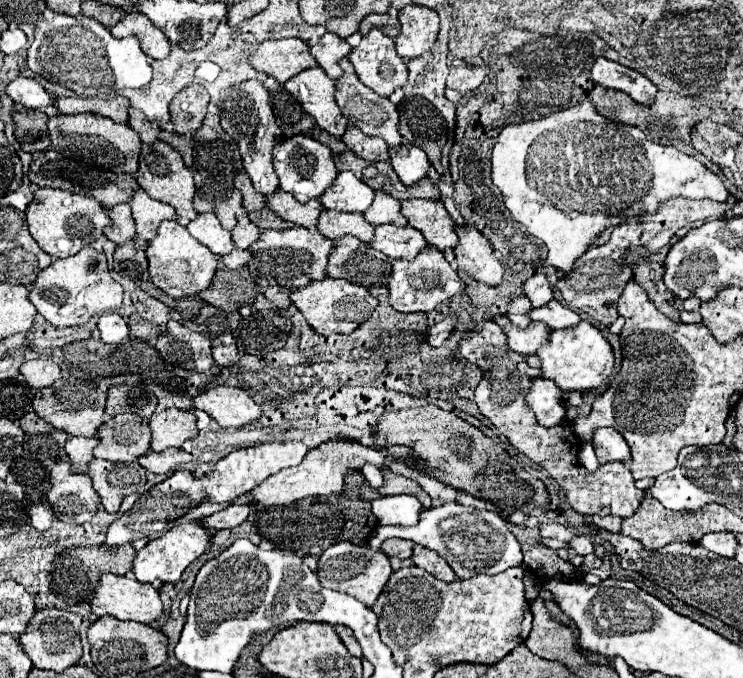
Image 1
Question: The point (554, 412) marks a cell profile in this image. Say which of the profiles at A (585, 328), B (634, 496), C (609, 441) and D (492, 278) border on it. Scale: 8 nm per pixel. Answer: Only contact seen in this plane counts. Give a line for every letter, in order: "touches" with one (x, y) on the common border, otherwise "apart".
A: touches (553, 382)
B: touches (535, 415)
C: apart
D: apart

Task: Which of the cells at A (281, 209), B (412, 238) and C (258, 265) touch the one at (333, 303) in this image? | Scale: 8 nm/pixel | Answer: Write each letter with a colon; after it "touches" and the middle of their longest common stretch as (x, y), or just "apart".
A: apart
B: apart
C: touches (309, 282)

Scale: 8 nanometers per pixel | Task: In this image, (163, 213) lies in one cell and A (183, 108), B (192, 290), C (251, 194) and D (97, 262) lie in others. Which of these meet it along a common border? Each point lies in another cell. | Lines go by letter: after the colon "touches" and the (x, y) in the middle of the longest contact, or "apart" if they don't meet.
A: apart
B: touches (159, 224)
C: apart
D: apart

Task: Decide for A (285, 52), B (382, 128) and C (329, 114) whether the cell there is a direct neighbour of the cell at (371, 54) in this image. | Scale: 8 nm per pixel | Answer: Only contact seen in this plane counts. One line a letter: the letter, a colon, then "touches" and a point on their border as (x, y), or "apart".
A: apart
B: touches (362, 82)
C: apart

